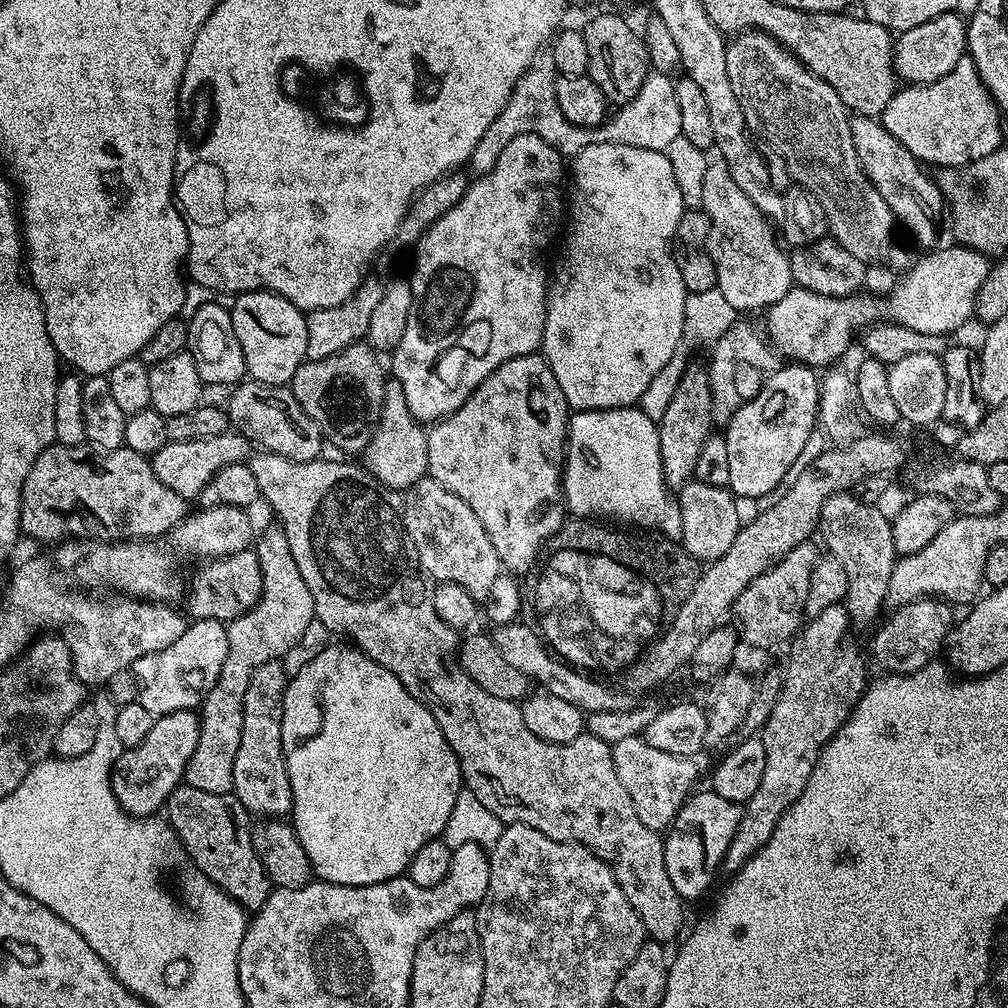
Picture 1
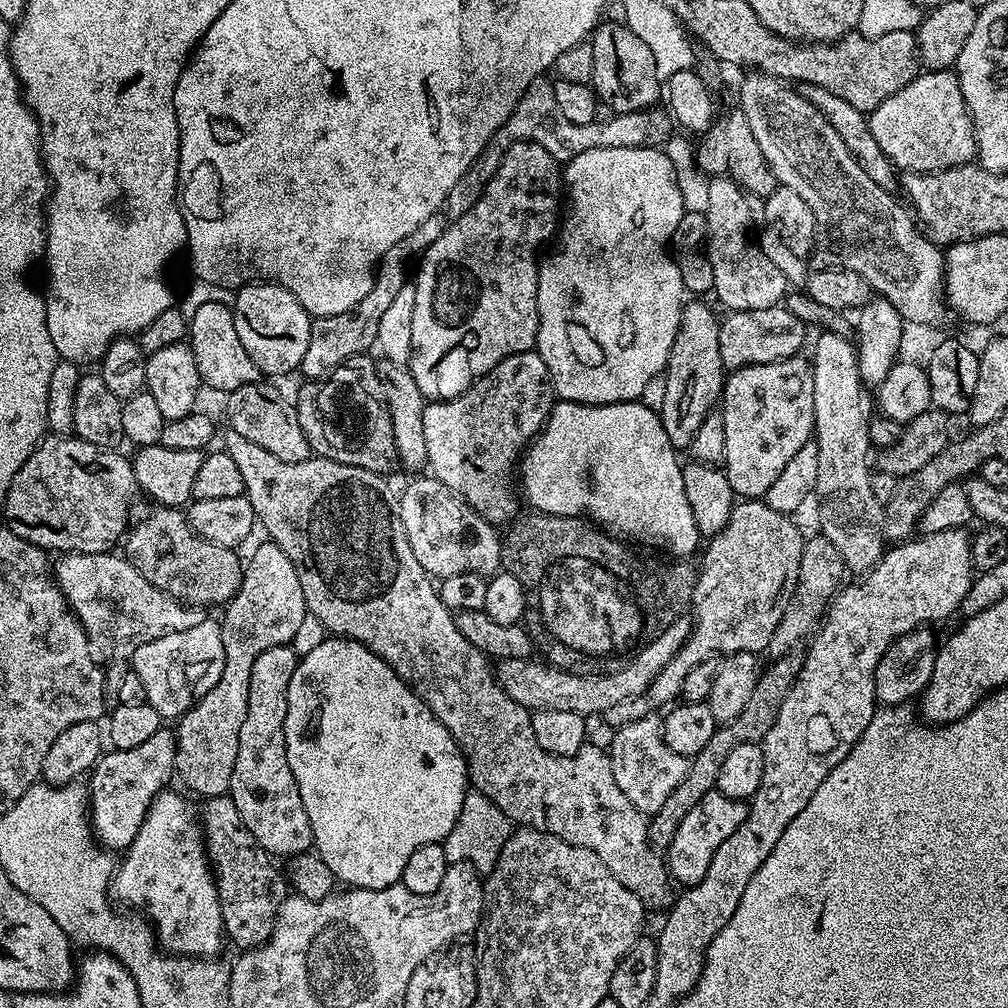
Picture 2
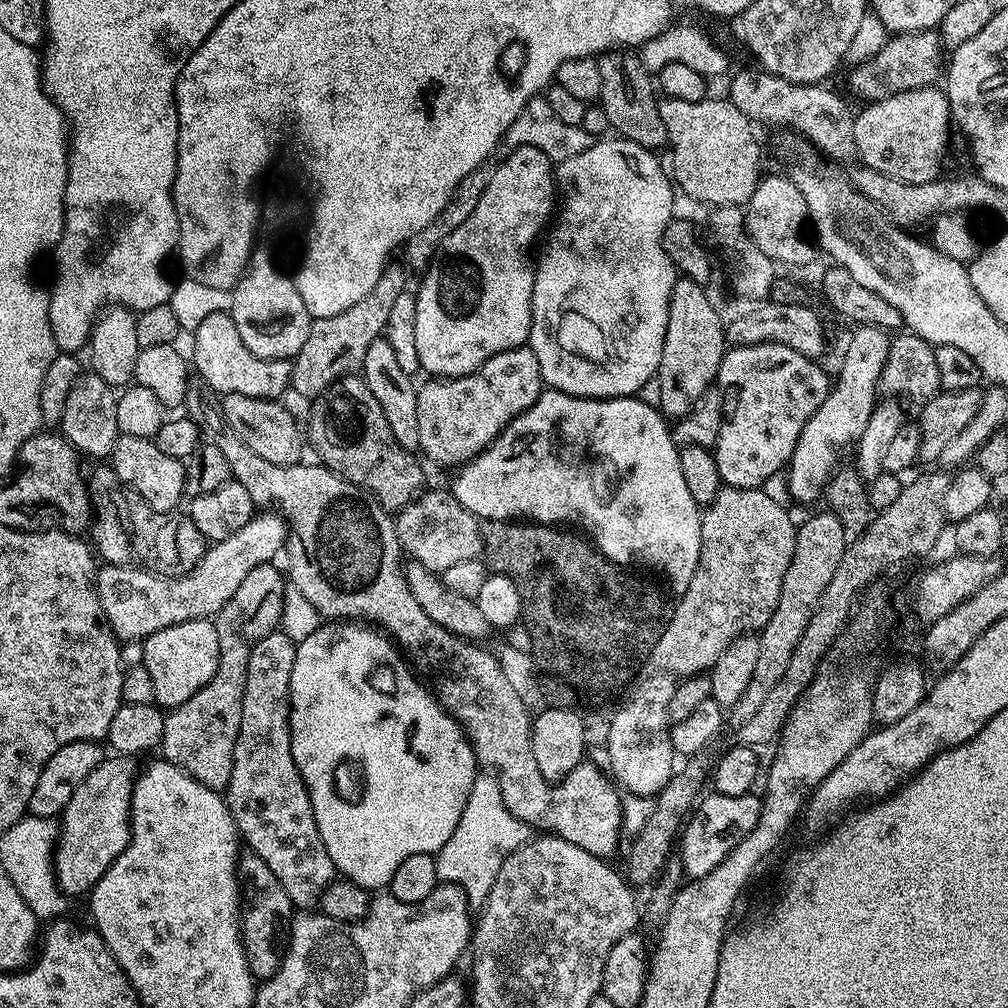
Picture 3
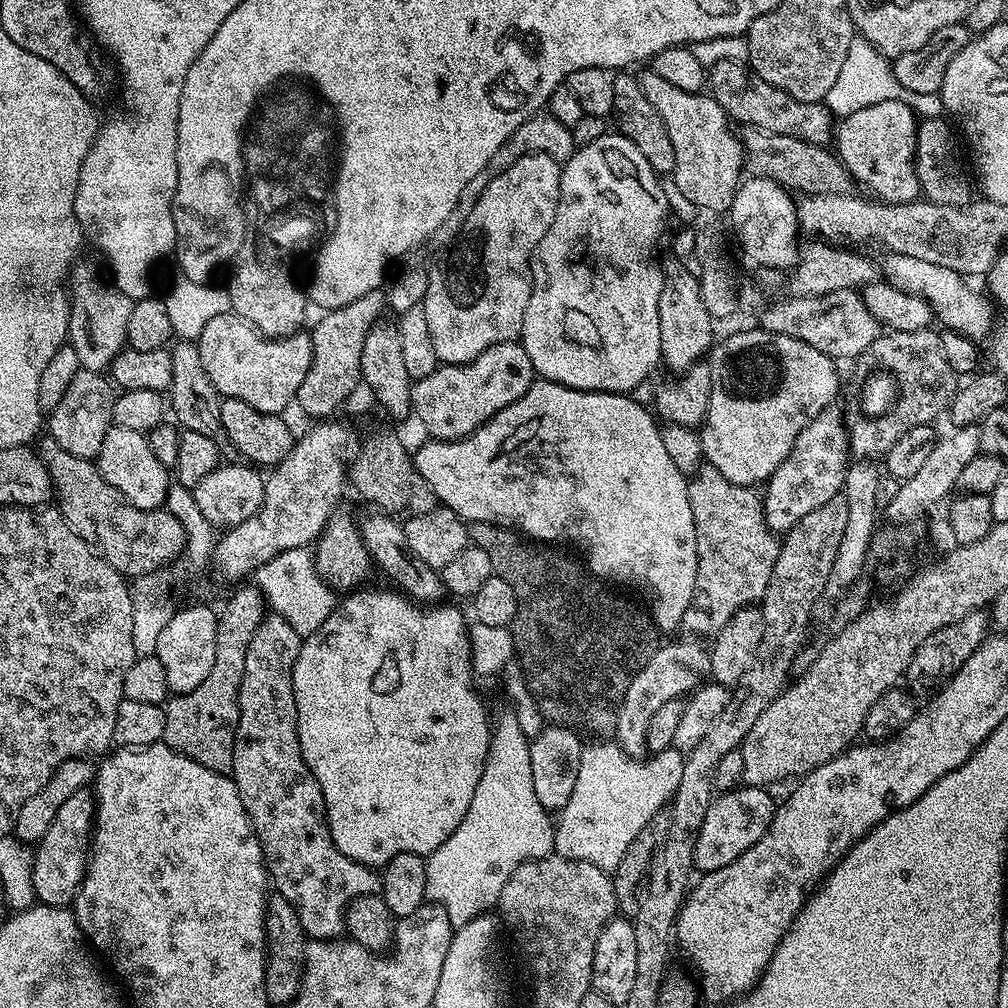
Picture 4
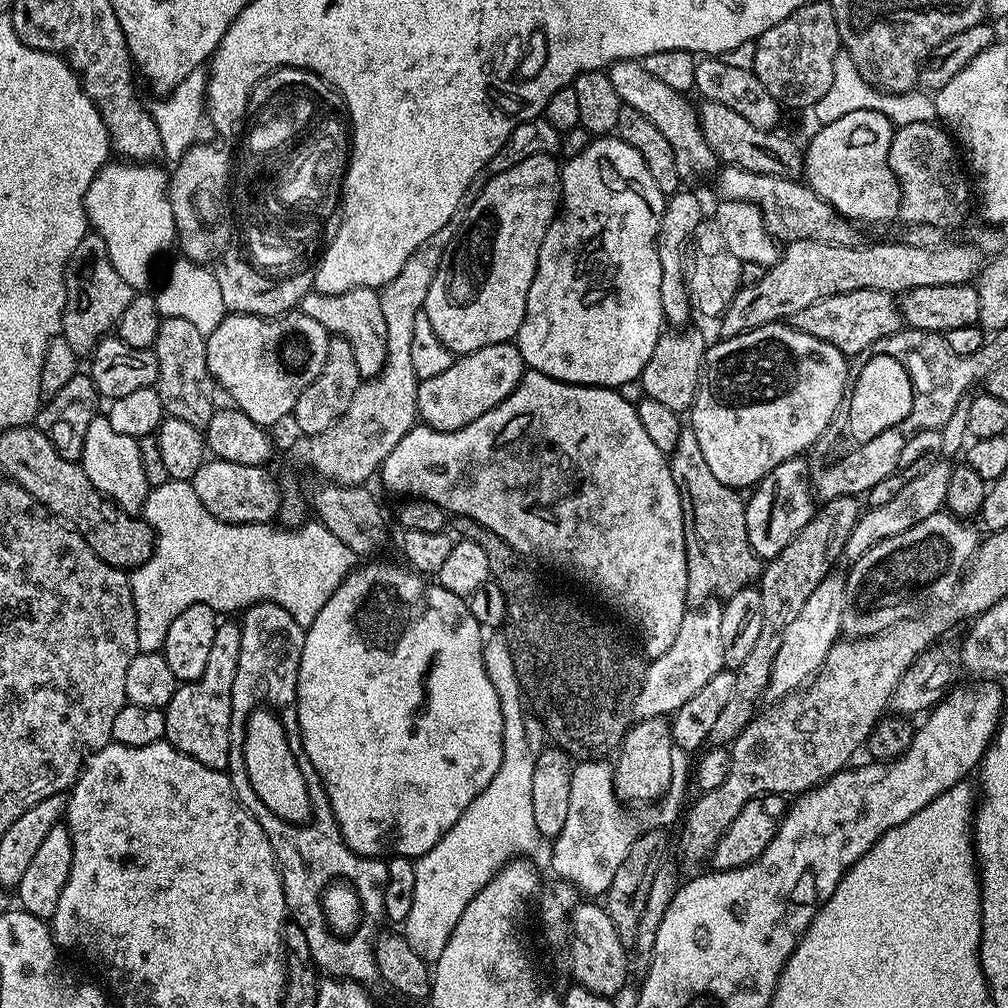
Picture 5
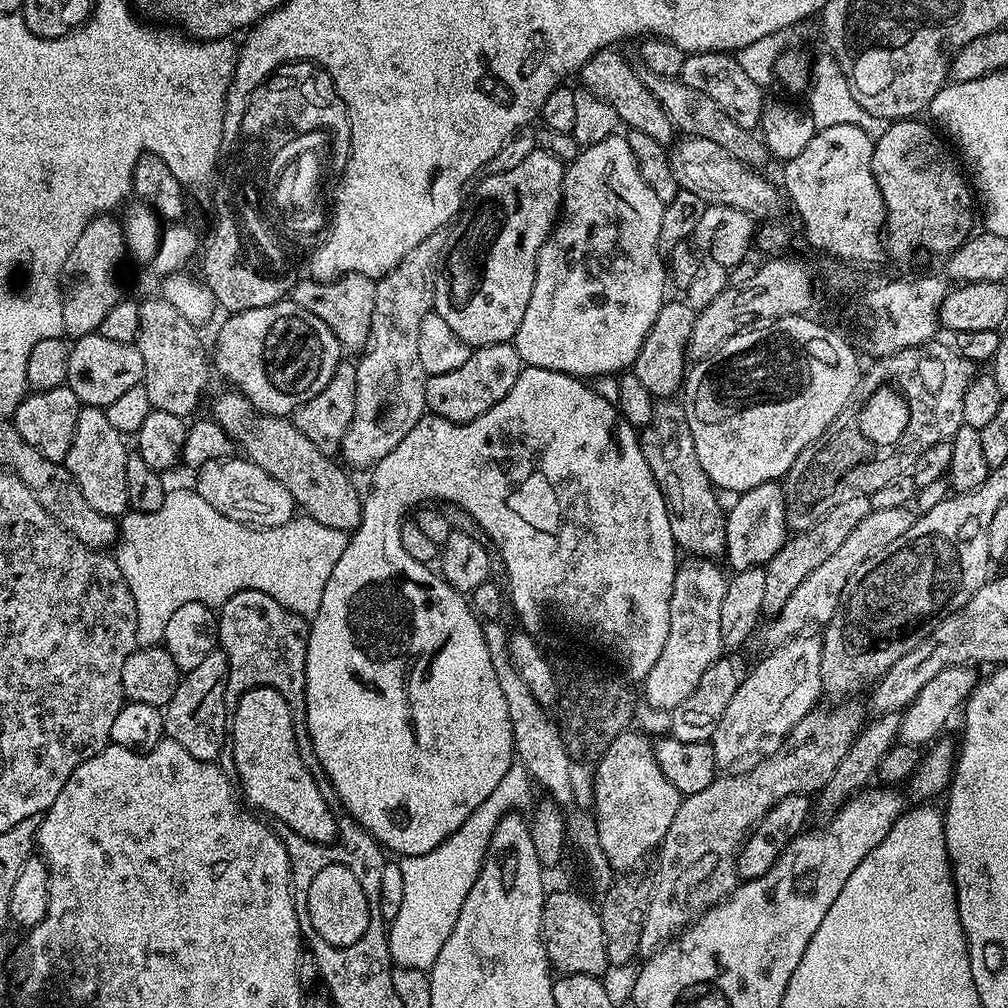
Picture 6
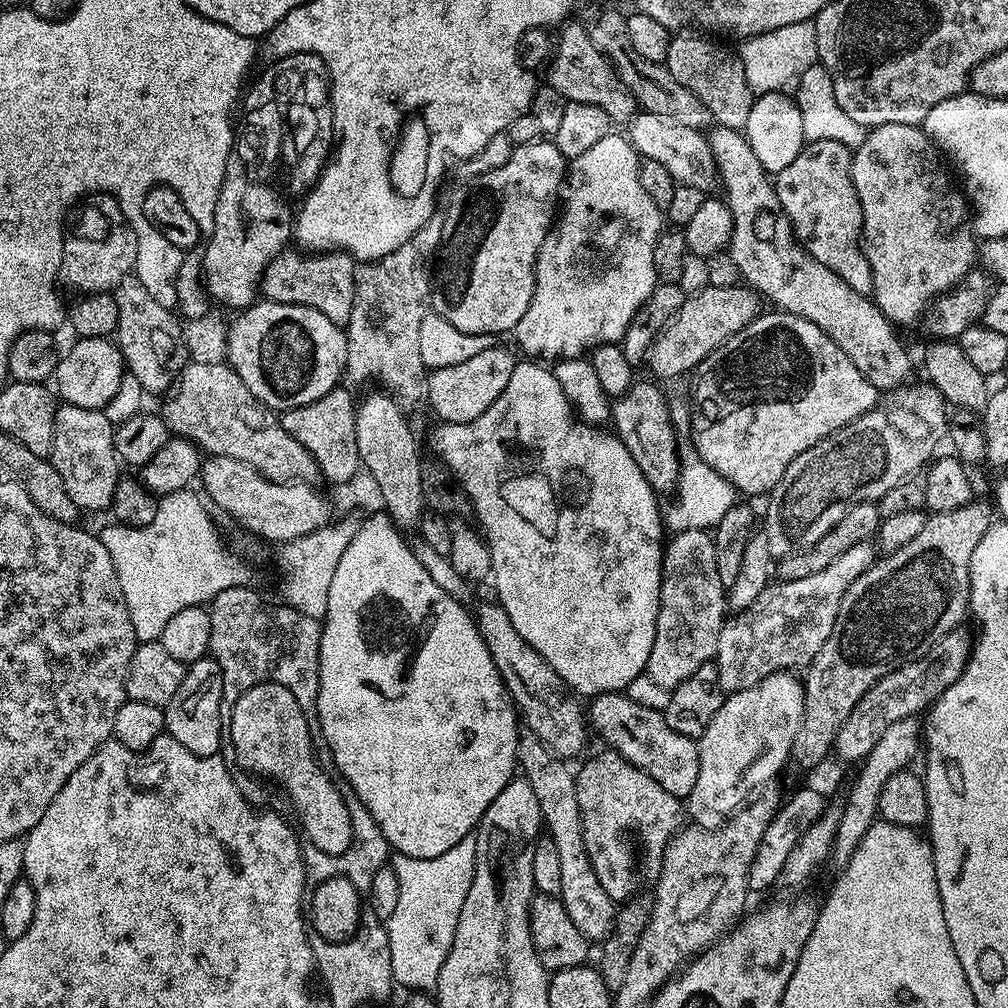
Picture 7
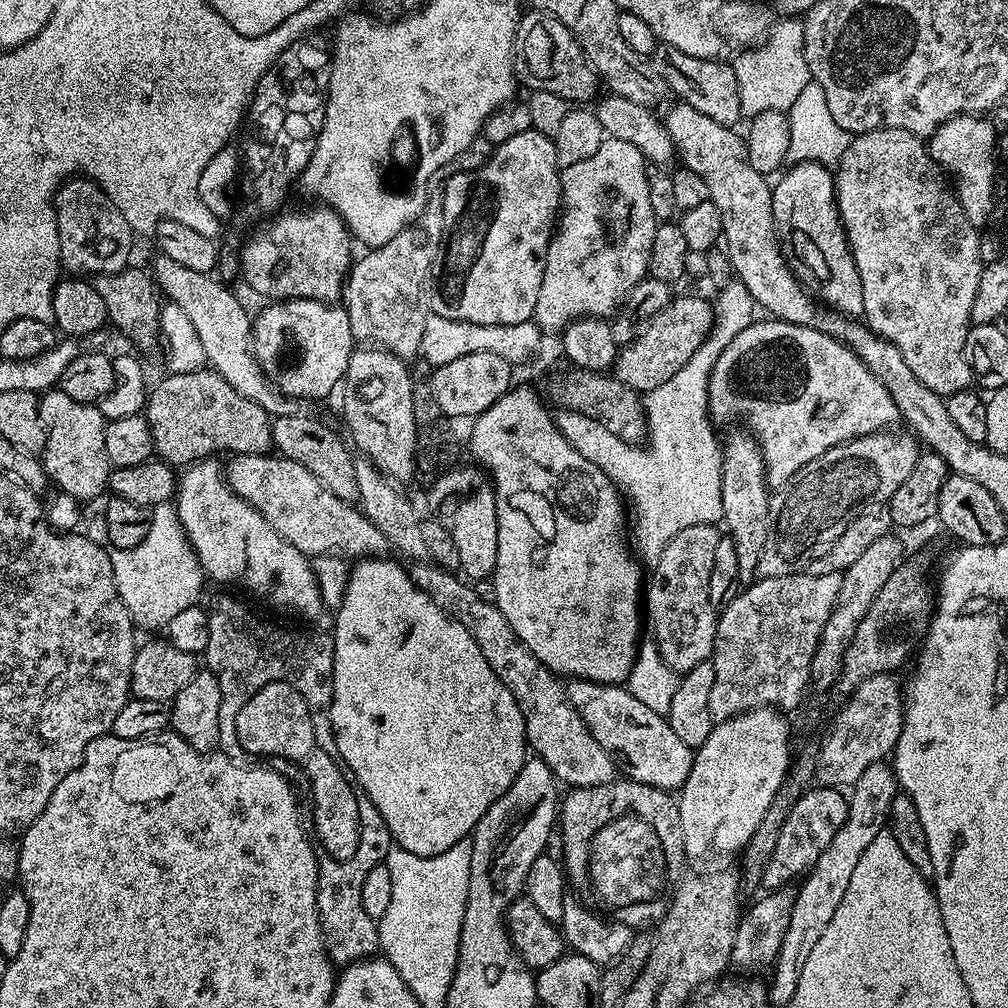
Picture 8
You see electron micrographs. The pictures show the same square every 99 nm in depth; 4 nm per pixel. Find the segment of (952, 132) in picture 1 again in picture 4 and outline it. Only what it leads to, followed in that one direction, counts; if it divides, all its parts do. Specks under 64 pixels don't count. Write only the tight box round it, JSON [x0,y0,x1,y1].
[834,100,921,204]

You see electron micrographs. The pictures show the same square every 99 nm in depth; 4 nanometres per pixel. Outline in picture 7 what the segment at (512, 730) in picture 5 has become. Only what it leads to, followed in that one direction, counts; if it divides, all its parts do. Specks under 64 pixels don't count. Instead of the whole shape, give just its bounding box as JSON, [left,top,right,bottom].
[386,844,466,993]

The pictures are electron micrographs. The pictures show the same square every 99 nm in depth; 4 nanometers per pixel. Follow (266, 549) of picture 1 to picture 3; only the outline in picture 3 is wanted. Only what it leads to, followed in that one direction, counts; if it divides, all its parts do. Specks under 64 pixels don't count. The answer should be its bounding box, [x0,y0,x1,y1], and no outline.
[159,563,286,793]

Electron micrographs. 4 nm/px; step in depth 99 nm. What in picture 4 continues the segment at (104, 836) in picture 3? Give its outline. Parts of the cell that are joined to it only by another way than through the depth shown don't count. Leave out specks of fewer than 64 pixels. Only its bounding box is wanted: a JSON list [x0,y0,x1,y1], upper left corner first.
[32,791,97,908]

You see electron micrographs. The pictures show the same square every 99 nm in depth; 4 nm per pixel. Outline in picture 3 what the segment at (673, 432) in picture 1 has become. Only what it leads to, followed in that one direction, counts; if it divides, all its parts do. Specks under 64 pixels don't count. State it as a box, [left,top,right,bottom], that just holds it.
[655,278,726,418]

